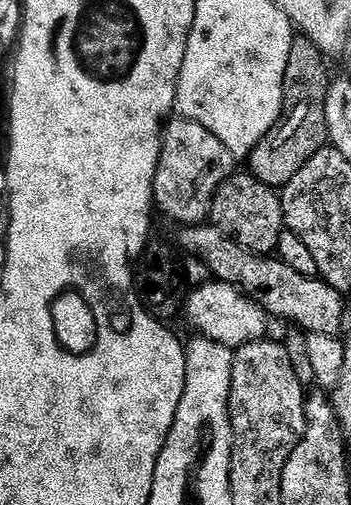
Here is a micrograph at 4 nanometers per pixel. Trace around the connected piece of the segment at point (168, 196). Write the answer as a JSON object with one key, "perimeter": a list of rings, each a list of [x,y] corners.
{"perimeter":[[[174,118],[164,127],[162,152],[154,178],[154,202],[159,212],[162,210],[179,225],[205,224],[210,219],[214,194],[225,179],[235,174],[236,160],[224,141],[204,129],[204,125],[191,119]]]}

